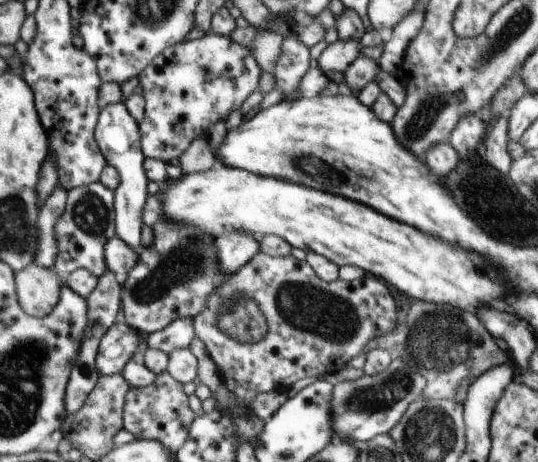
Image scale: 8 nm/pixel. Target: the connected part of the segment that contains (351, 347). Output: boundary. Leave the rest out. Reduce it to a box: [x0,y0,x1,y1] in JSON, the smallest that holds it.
[194,251,398,445]

